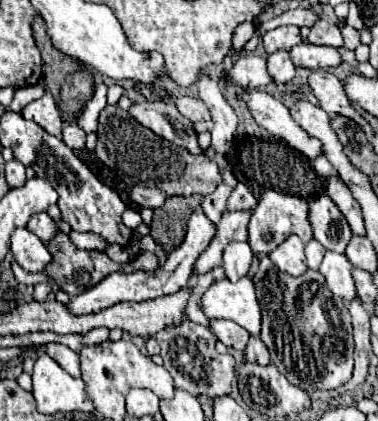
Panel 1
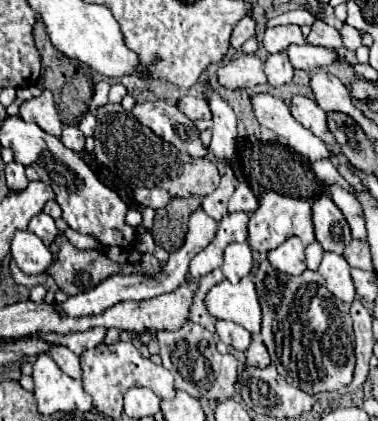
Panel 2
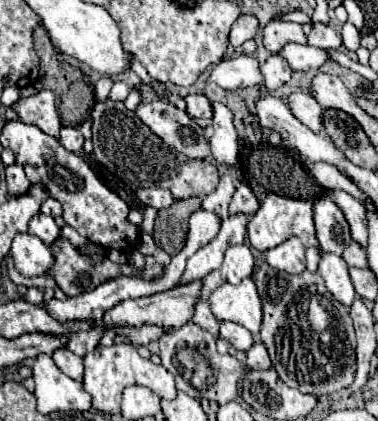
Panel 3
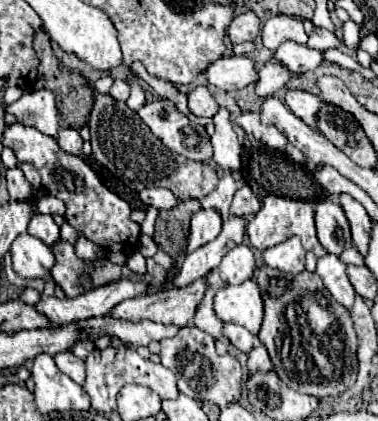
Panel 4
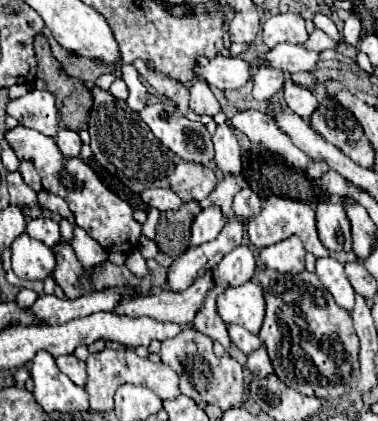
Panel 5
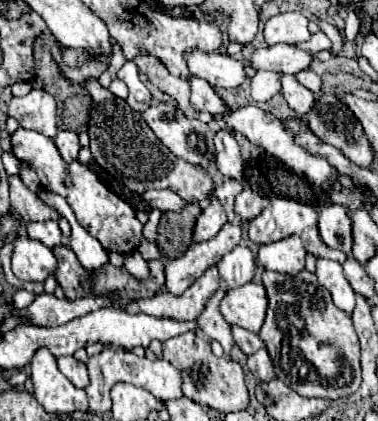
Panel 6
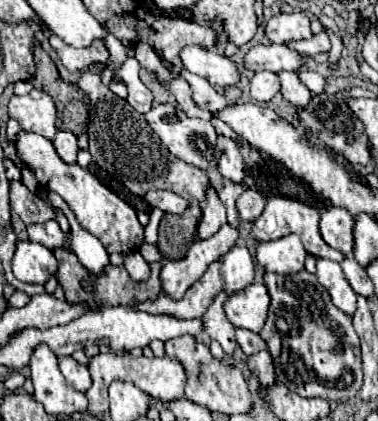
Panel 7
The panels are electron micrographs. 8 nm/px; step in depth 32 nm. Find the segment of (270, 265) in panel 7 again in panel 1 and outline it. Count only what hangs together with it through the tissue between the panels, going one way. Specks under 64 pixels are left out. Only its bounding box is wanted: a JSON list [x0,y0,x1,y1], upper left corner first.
[268,236,306,276]

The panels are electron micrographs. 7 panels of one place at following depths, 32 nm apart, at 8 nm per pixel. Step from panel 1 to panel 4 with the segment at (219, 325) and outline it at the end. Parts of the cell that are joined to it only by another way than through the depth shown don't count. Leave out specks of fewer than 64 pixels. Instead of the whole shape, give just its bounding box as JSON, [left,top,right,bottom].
[224,322,260,352]

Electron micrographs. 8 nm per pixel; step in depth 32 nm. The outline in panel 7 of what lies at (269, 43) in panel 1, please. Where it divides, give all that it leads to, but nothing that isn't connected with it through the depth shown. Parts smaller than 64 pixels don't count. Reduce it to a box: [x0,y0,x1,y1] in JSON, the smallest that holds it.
[266,12,312,42]

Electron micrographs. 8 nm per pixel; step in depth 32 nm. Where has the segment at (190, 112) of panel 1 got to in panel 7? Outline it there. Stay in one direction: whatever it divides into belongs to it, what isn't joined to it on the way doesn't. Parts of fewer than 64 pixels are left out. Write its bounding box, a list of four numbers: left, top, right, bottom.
[182,72,242,114]

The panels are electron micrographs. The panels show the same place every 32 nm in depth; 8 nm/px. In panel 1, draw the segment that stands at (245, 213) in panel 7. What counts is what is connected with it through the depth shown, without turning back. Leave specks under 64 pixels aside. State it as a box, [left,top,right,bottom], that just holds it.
[228,182,258,210]

